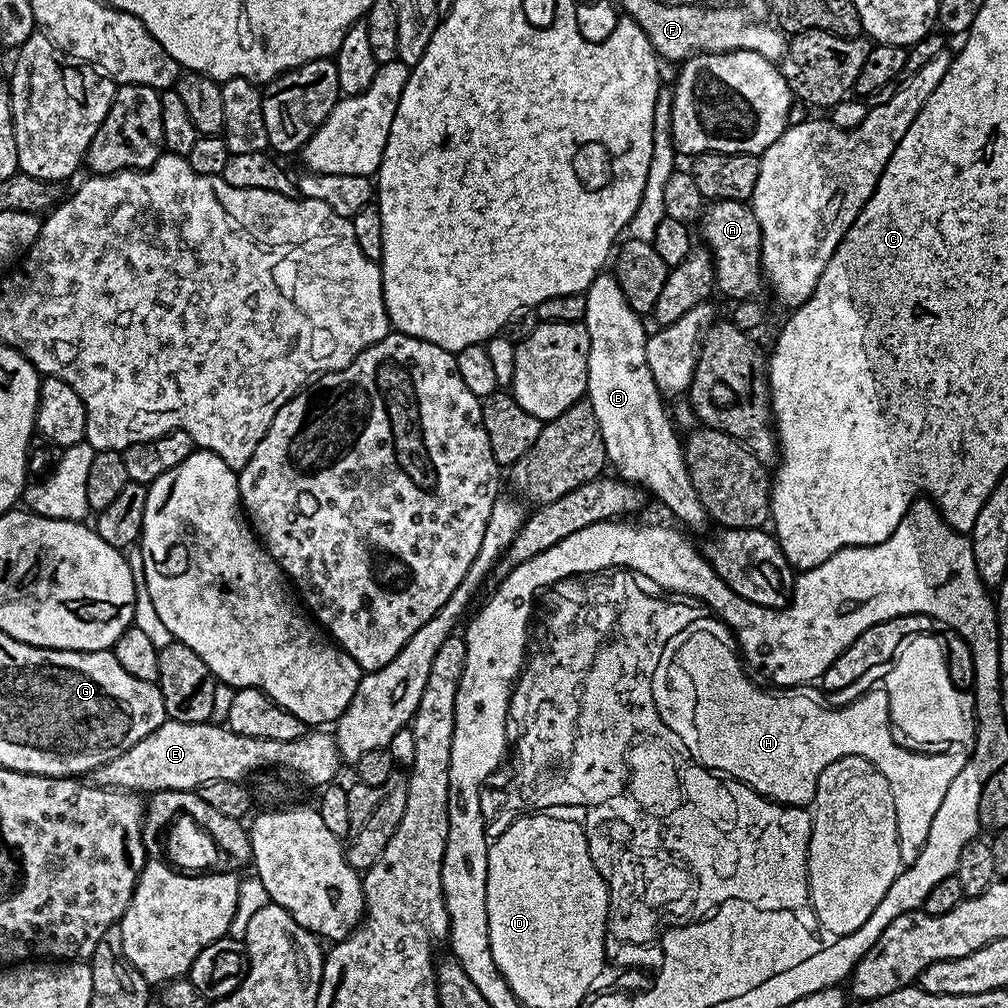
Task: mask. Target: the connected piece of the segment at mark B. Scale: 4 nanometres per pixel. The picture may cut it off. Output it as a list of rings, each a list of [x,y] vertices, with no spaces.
[[[612,274],[597,276],[596,281],[583,295],[586,298],[586,314],[582,323],[590,334],[586,399],[594,410],[594,418],[598,418],[607,463],[617,468],[615,471],[619,479],[639,484],[655,499],[657,496],[681,520],[679,523],[685,529],[706,527],[710,524],[708,511],[702,506],[690,482],[681,437],[676,437],[676,432],[664,413],[665,397],[657,390],[654,378],[650,374],[650,366],[646,362],[646,331],[644,332],[644,324],[640,321],[643,320],[641,313],[635,312],[626,302],[626,294],[622,294],[622,286],[618,286],[616,277]]]

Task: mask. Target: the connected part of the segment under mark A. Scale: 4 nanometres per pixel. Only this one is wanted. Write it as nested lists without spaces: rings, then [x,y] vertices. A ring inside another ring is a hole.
[[[713,200],[704,209],[698,221],[703,243],[712,253],[716,271],[716,292],[729,296],[732,302],[748,302],[765,287],[764,273],[760,271],[759,252],[762,250],[762,230],[754,218],[751,203],[742,200]]]

